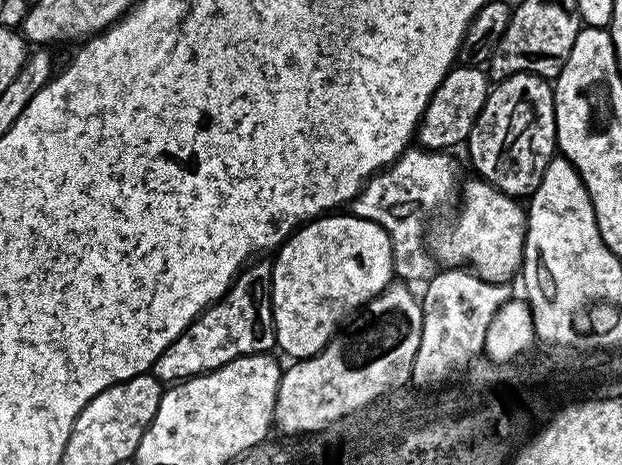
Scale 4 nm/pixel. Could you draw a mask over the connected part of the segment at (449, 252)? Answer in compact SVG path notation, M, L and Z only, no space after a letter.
M465 179L459 189L460 209L457 210L456 217L444 220L441 224L433 223L427 229L428 251L437 265L444 268L465 267L486 282L508 284L511 276L515 272L517 275L524 266L524 243L528 225L525 205L517 197L508 196L485 180L471 179Z

